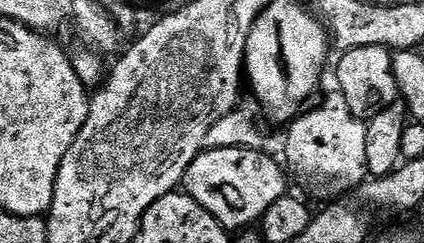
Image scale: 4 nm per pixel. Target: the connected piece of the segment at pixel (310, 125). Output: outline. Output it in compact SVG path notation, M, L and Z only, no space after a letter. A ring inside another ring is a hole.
M332 92L319 106L302 111L288 125L286 165L305 178L350 182L353 188L368 179L366 126L346 106L339 92Z

